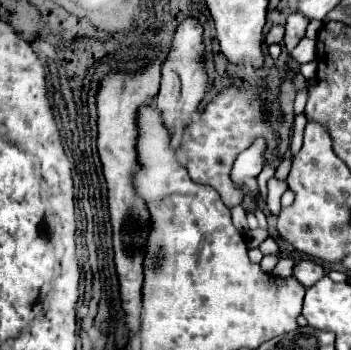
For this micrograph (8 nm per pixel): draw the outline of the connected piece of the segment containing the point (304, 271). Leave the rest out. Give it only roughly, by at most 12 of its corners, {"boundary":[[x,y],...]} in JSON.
{"boundary":[[298,259],[294,277],[308,289],[324,277],[322,265]]}

